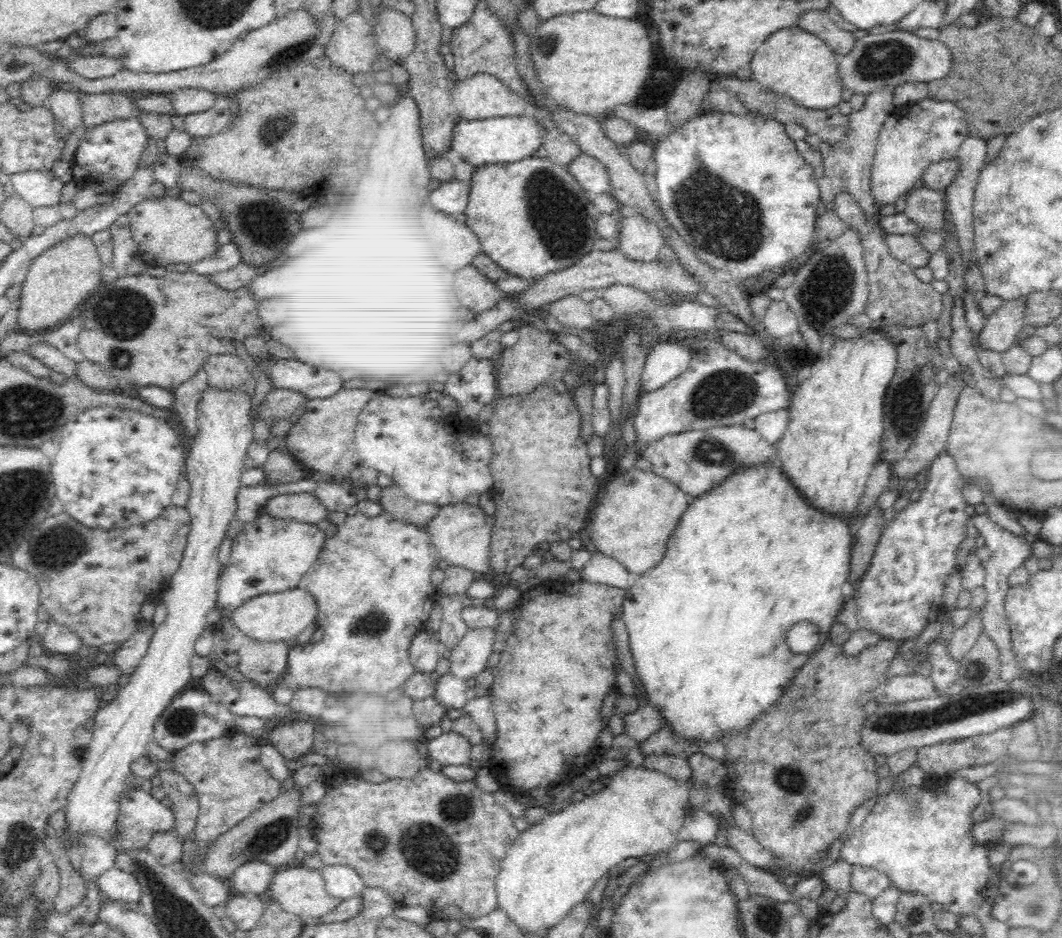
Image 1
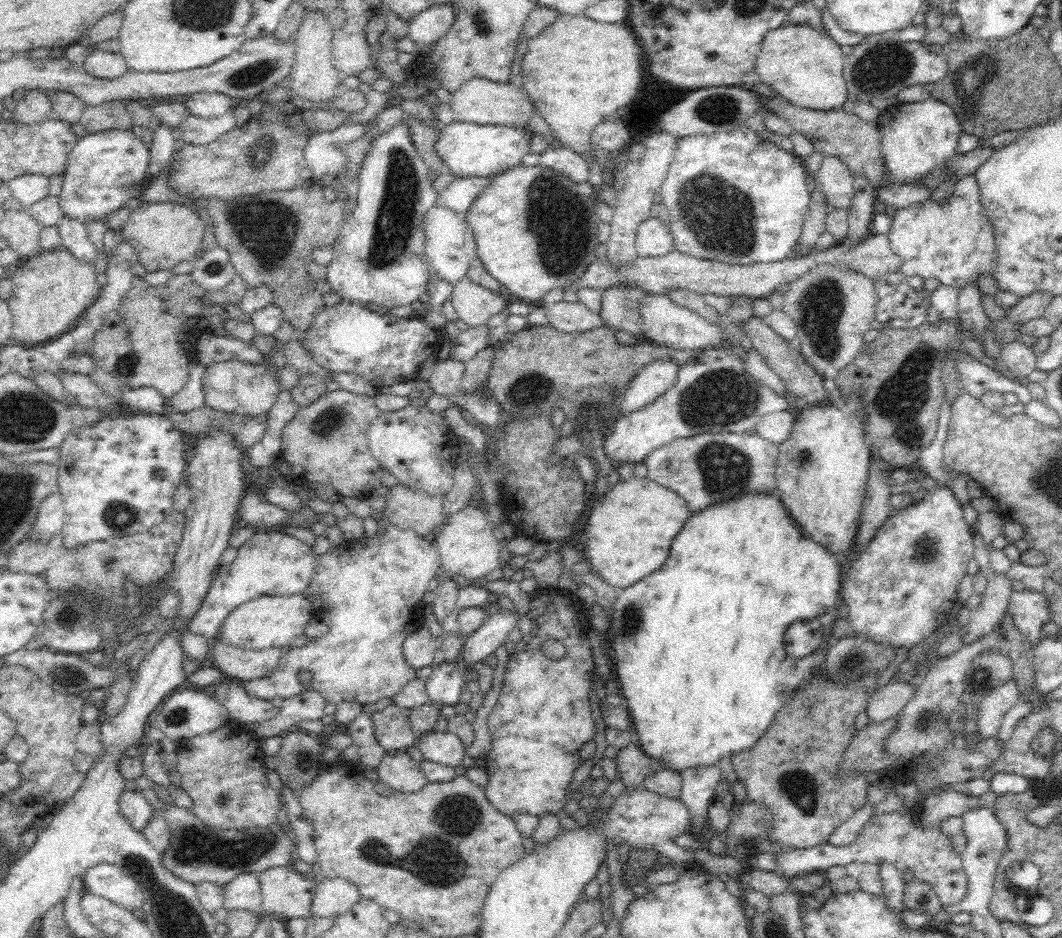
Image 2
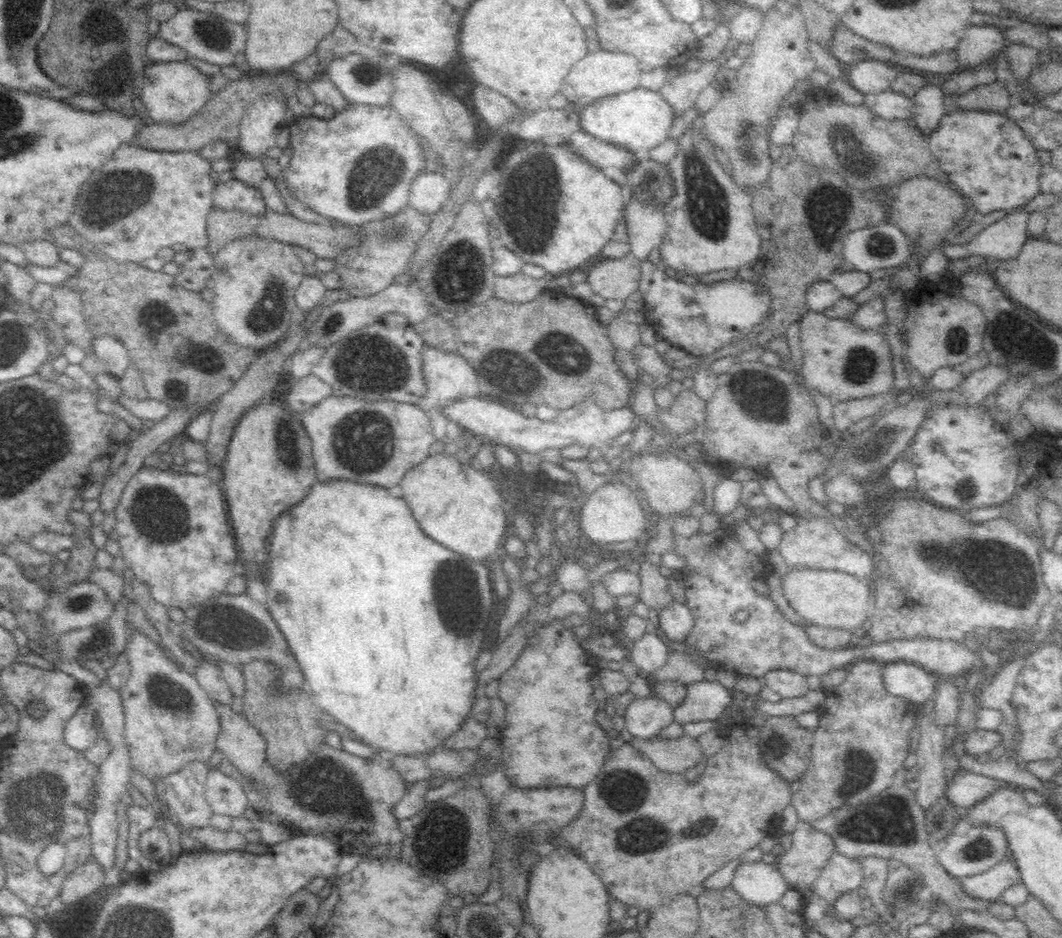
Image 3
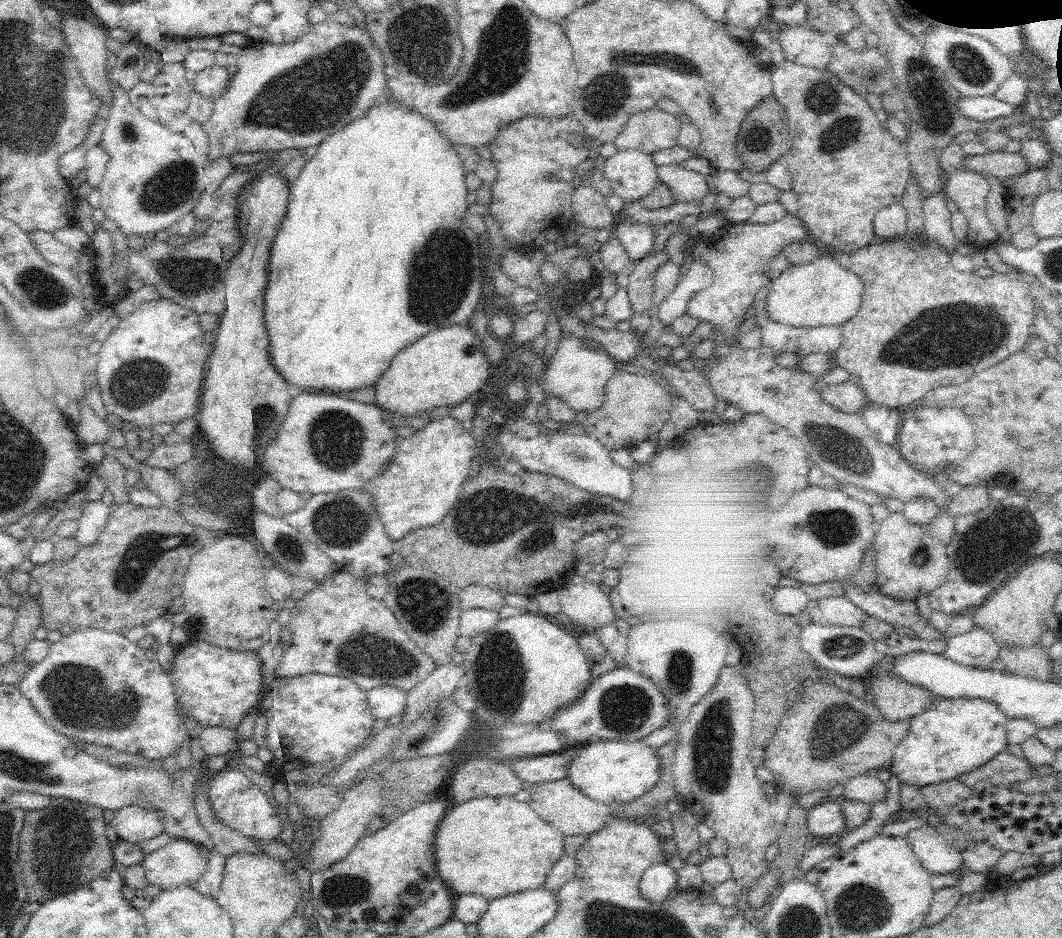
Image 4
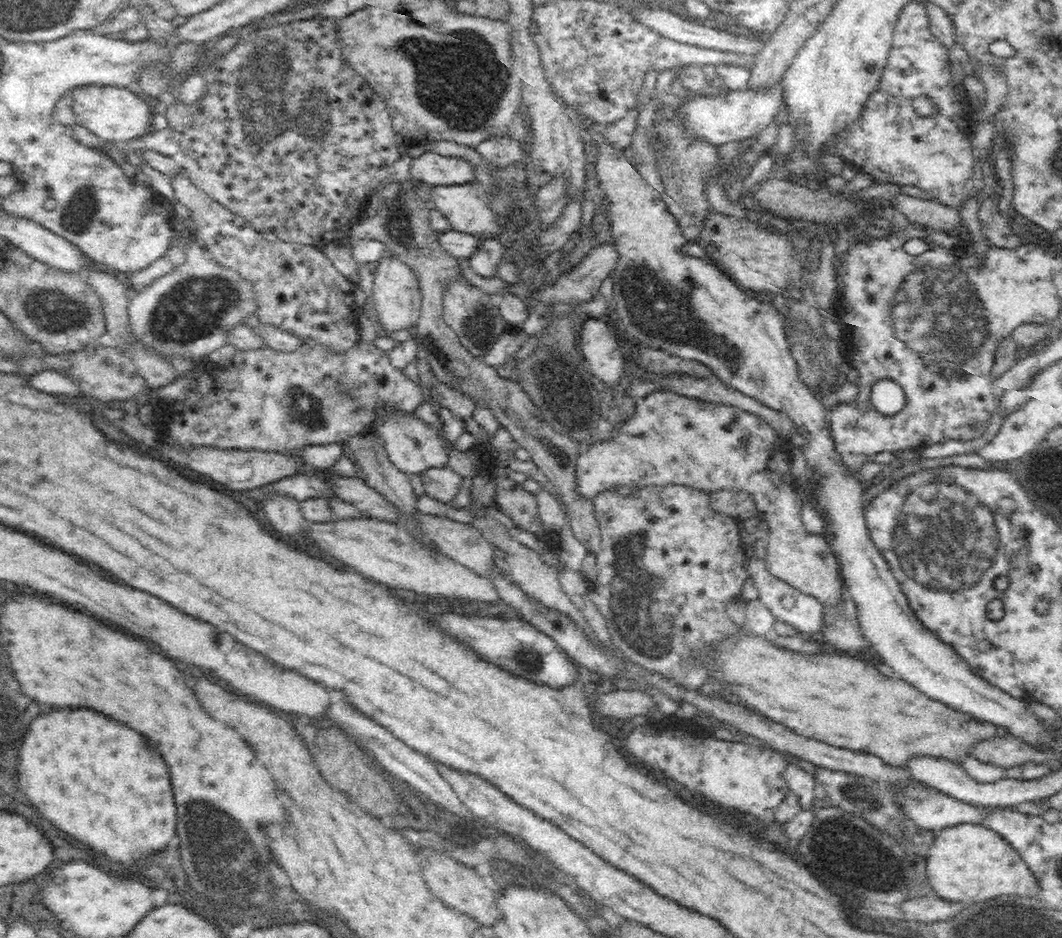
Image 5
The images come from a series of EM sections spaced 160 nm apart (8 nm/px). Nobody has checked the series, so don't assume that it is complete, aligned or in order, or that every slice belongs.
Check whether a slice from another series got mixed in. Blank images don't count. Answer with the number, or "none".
5

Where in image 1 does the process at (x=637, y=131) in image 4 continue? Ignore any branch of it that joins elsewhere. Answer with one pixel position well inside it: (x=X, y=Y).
(x=398, y=760)

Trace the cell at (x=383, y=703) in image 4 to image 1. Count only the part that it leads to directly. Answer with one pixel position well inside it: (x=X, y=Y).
(x=641, y=240)

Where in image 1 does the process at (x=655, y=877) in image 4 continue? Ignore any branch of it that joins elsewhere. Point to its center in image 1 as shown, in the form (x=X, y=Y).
(x=454, y=7)

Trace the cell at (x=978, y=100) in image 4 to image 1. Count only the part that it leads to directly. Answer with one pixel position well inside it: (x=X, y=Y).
(x=140, y=814)

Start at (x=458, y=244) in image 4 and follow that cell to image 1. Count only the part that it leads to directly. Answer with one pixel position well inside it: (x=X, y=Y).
(x=707, y=629)

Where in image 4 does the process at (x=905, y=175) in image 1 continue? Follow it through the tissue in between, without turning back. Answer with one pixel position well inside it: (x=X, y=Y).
(x=135, y=823)

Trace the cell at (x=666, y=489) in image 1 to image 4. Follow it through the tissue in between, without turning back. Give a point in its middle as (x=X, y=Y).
(x=441, y=368)

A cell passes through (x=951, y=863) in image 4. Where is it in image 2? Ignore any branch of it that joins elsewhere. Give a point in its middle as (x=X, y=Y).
(x=105, y=65)

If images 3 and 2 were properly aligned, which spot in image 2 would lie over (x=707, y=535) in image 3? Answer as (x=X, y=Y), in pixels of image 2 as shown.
(x=379, y=567)

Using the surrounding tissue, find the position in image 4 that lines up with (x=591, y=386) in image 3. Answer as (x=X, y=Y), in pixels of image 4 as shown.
(x=563, y=508)

